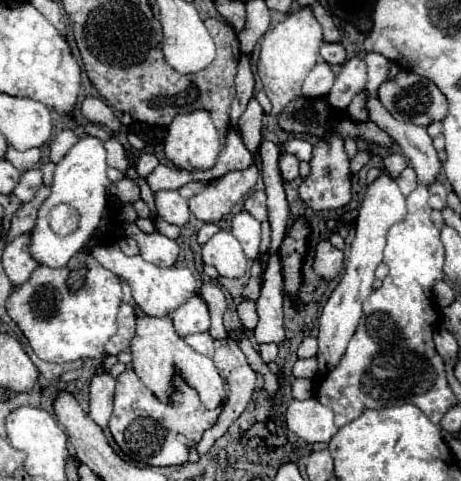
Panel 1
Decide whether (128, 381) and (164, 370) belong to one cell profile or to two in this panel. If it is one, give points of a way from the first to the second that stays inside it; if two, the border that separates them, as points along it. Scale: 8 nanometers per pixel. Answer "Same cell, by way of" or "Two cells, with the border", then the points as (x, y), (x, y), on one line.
Two cells, with the border (131, 363), (131, 367), (140, 377), (140, 380), (162, 402), (169, 401), (173, 390), (173, 379), (177, 375)

